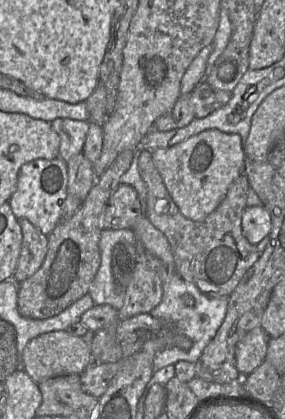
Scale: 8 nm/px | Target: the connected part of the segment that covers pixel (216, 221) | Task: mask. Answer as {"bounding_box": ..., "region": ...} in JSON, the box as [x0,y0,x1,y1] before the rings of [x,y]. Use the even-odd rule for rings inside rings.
{"bounding_box":[139,151,260,298],"region":[[[152,151],[142,152],[139,173],[147,186],[146,215],[168,239],[176,273],[210,298],[229,297],[260,257],[256,246],[249,243],[242,231],[242,215],[247,207],[248,191],[251,188],[247,176],[241,174],[235,179],[220,205],[204,220],[192,221],[180,212],[170,196],[153,162]]]}

